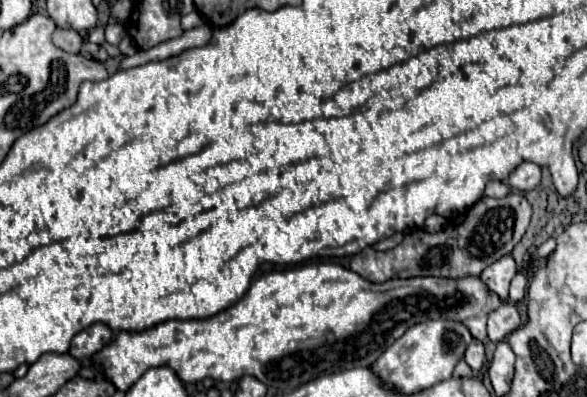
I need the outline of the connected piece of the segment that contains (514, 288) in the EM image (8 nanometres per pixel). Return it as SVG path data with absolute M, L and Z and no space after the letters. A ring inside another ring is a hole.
M528 265L528 267L522 267L522 269L516 273L516 277L512 279L512 285L510 285L510 301L512 301L512 303L522 301L524 295L526 295L528 277L526 277L526 273L522 273L522 271L528 271L528 269L530 269L530 265Z

